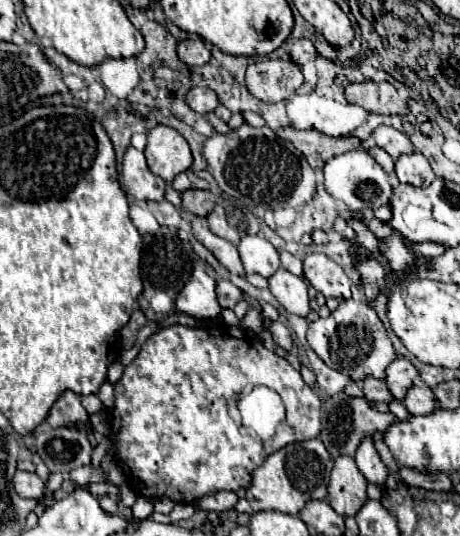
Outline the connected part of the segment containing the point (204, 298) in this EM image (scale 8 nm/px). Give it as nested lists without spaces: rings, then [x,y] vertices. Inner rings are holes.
[[[201,259],[195,261],[189,281],[181,289],[175,301],[177,313],[187,313],[197,319],[213,319],[221,313],[221,305],[215,295],[215,277],[209,271],[209,265]]]

